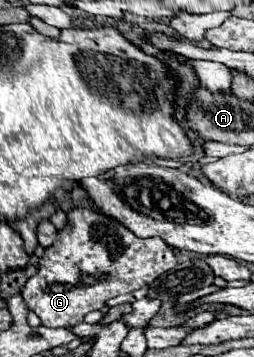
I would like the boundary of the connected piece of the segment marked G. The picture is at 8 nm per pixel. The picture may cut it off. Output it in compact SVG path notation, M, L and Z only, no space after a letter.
M75 207L67 213L67 225L53 247L45 249L39 269L27 279L23 299L47 327L77 325L89 311L101 309L111 297L137 291L173 269L177 257L159 237L141 239L119 221L91 207Z

